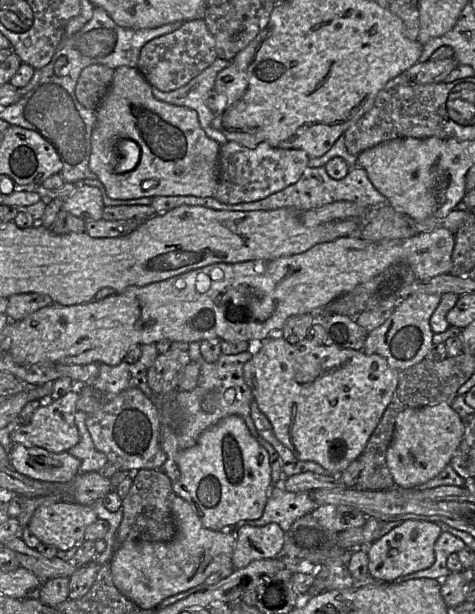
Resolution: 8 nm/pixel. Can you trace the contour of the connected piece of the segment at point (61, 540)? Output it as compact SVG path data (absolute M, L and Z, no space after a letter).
M59 502L39 506L27 527L41 543L67 551L85 540L86 528L97 519L92 506Z

